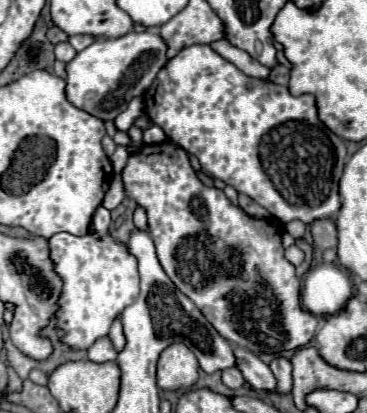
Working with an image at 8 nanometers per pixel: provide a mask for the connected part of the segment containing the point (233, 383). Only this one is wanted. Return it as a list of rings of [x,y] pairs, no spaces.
[[[233,367],[233,369],[223,371],[223,383],[225,383],[227,387],[231,387],[231,389],[239,389],[239,387],[245,383],[245,379],[243,379],[241,371]]]

